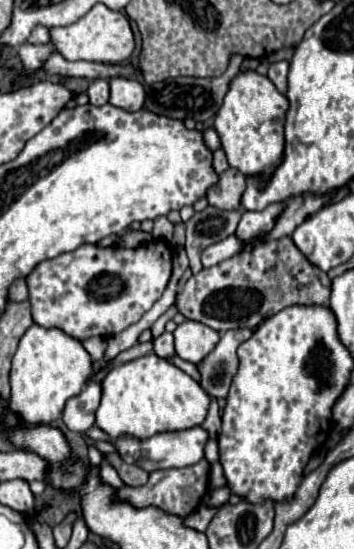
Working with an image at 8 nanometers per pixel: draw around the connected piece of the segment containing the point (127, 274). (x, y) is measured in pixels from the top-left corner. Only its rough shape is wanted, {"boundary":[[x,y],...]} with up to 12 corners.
{"boundary":[[80,245],[26,277],[32,317],[112,337],[164,293],[174,247]]}

